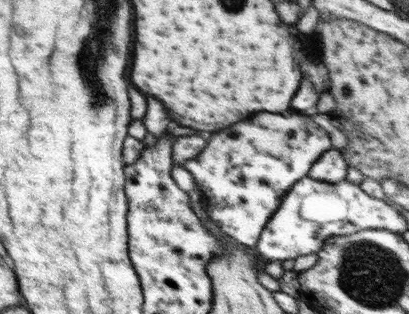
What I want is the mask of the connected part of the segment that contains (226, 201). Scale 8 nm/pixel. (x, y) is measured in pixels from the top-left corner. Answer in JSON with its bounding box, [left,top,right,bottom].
[175,112,331,248]

